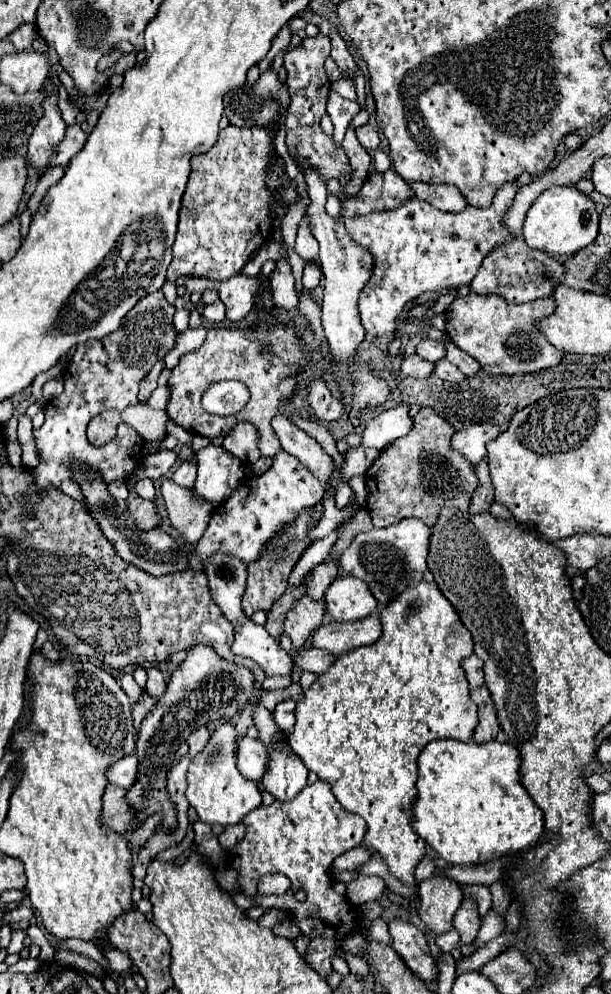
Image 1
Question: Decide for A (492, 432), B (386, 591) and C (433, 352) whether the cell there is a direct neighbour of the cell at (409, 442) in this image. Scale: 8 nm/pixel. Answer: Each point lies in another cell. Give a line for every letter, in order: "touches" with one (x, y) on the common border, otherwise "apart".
A: touches (460, 451)
B: touches (404, 518)
C: apart

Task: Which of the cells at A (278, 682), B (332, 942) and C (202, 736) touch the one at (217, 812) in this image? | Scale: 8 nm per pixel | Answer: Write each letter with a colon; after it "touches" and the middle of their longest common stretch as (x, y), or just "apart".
A: apart
B: touches (250, 811)
C: touches (204, 746)

